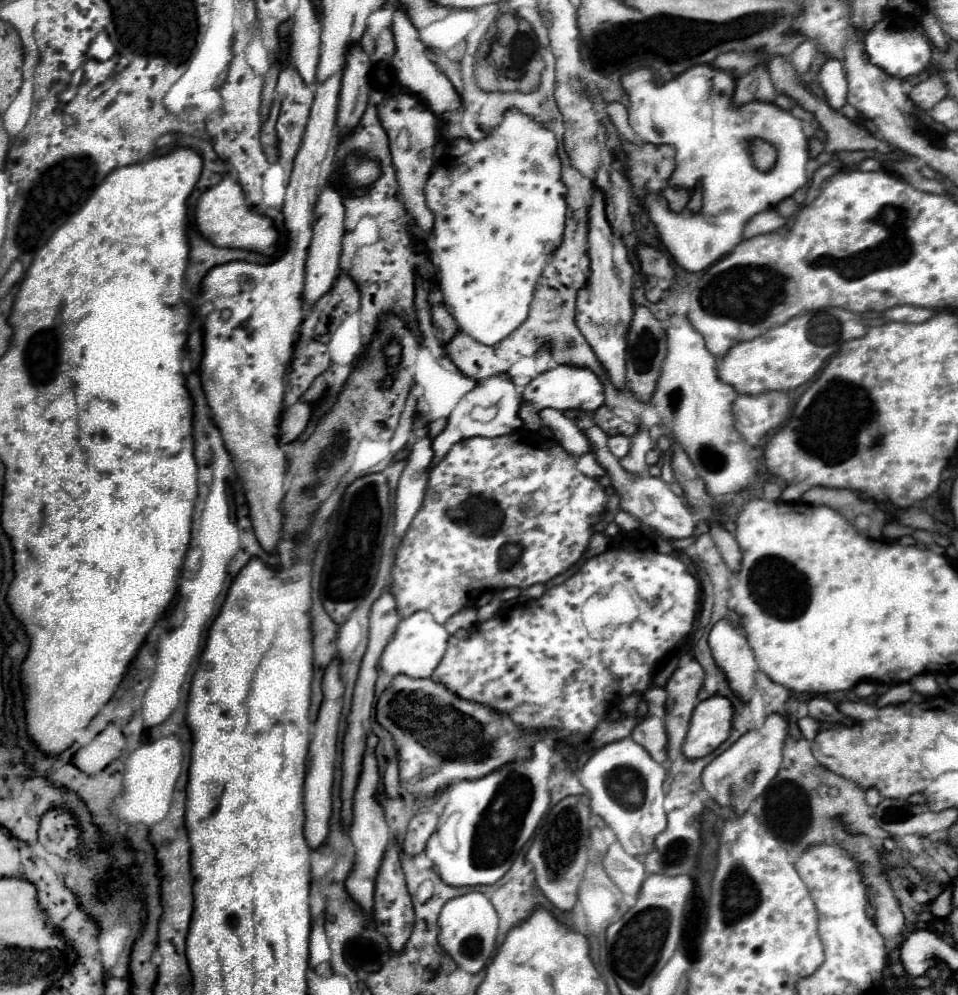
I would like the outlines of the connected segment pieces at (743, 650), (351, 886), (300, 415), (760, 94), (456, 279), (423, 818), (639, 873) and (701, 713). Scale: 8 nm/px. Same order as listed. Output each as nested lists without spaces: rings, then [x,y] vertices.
[[[721,620],[709,634],[709,646],[717,666],[727,674],[731,690],[741,700],[749,700],[753,694],[757,662],[747,640],[729,624],[729,620]]]
[[[371,732],[367,736],[367,748],[365,748],[365,754],[363,754],[363,770],[361,770],[359,784],[357,784],[357,790],[355,790],[355,796],[353,796],[353,822],[349,826],[349,836],[351,836],[351,842],[355,846],[355,866],[353,866],[353,872],[347,880],[347,892],[355,902],[359,902],[359,906],[365,912],[373,910],[373,892],[375,892],[377,870],[379,870],[383,854],[385,854],[385,850],[387,850],[387,846],[393,838],[391,828],[385,820],[385,810],[375,800],[377,784],[379,784],[379,778],[381,778],[379,766],[377,766],[377,756],[375,756],[377,742],[379,742],[379,738]]]
[[[297,402],[297,404],[289,406],[289,408],[285,408],[283,414],[281,414],[281,424],[279,424],[279,428],[281,428],[279,442],[287,444],[287,442],[293,442],[295,438],[299,438],[301,432],[309,424],[311,412],[313,412],[311,402]]]
[[[757,66],[755,70],[747,72],[741,76],[739,86],[735,90],[735,104],[745,104],[751,100],[763,100],[763,102],[773,102],[777,96],[777,90],[765,72],[763,66]]]
[[[507,108],[503,112],[503,122],[495,130],[487,132],[487,136],[483,140],[473,142],[467,138],[447,138],[447,148],[427,178],[425,196],[427,196],[427,206],[435,218],[433,230],[431,230],[433,244],[427,244],[427,250],[429,250],[429,258],[431,258],[433,266],[439,270],[439,288],[443,292],[443,302],[447,306],[453,306],[453,310],[455,310],[453,318],[455,318],[459,330],[463,330],[465,334],[469,334],[471,338],[475,338],[481,344],[501,342],[503,338],[507,338],[513,330],[517,330],[527,320],[529,306],[535,296],[535,286],[537,286],[539,278],[543,276],[543,270],[549,264],[551,256],[555,254],[555,250],[563,242],[565,218],[567,218],[565,216],[567,214],[567,200],[565,200],[567,186],[561,180],[561,158],[559,158],[559,144],[557,144],[555,132],[551,128],[547,128],[543,122],[537,122],[533,116],[523,114],[517,108]]]
[[[421,812],[411,818],[405,840],[403,840],[403,852],[405,854],[421,854],[425,850],[425,844],[429,836],[435,832],[437,814],[435,812]]]
[[[613,842],[609,846],[603,858],[603,866],[621,892],[631,896],[637,896],[641,892],[641,886],[647,878],[645,866],[635,856],[629,856],[619,842]]]
[[[711,696],[693,710],[691,726],[683,744],[687,758],[701,758],[717,750],[731,732],[733,704],[725,696]]]

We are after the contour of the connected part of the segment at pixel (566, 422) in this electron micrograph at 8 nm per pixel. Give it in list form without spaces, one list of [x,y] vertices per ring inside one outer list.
[[[543,408],[539,412],[541,424],[545,428],[549,428],[555,436],[555,440],[573,456],[581,456],[585,452],[589,452],[589,442],[583,436],[583,432],[577,428],[577,424],[573,420],[569,420],[563,412],[555,410],[555,408]]]

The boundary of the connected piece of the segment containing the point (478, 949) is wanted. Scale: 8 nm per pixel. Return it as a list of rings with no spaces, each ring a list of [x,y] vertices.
[[[473,890],[461,896],[451,898],[441,914],[439,914],[439,944],[441,948],[455,960],[455,964],[465,970],[465,972],[479,972],[487,960],[491,958],[495,950],[495,940],[497,940],[497,912],[491,904],[491,900]]]

